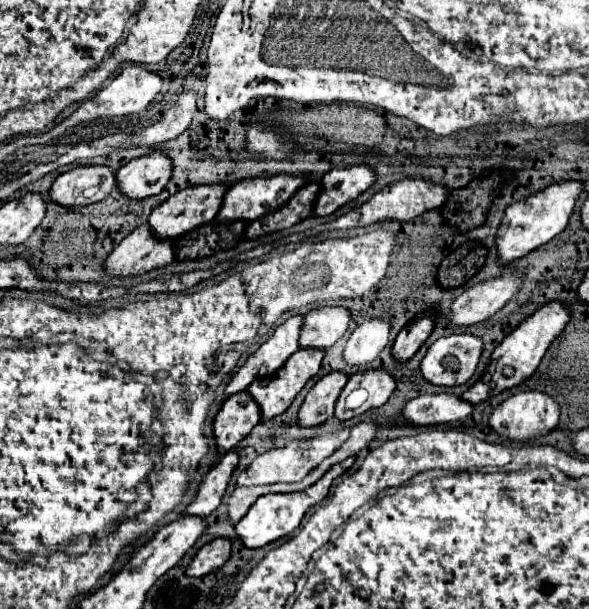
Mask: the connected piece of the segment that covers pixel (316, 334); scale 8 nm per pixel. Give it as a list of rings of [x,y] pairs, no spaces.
[[[343,306],[315,308],[305,316],[299,346],[327,350],[345,334],[349,322],[351,322],[351,312]]]

